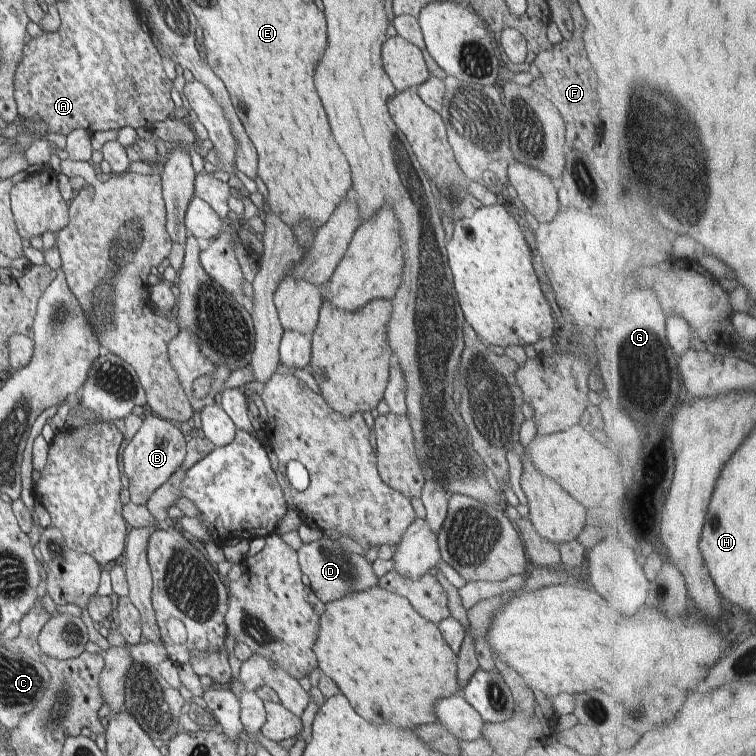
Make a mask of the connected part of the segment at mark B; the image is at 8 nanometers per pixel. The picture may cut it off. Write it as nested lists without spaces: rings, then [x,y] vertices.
[[[147,414],[140,430],[122,452],[122,468],[129,480],[130,500],[145,506],[150,496],[178,470],[186,458],[188,436],[178,429],[178,425],[159,416]]]

